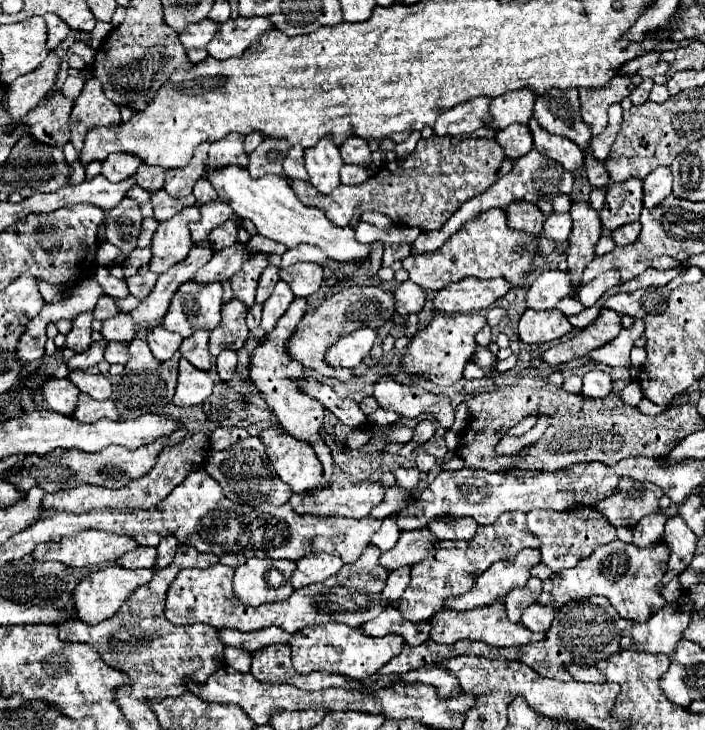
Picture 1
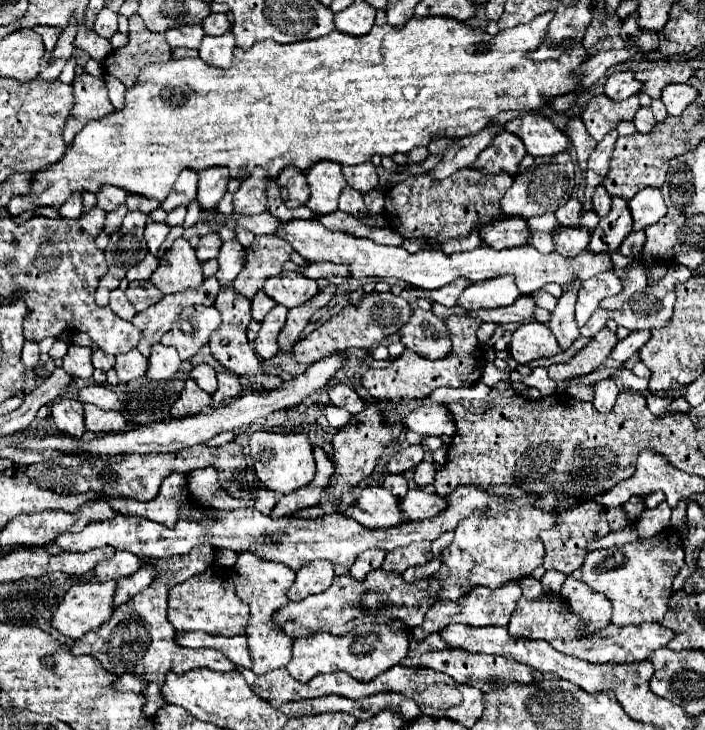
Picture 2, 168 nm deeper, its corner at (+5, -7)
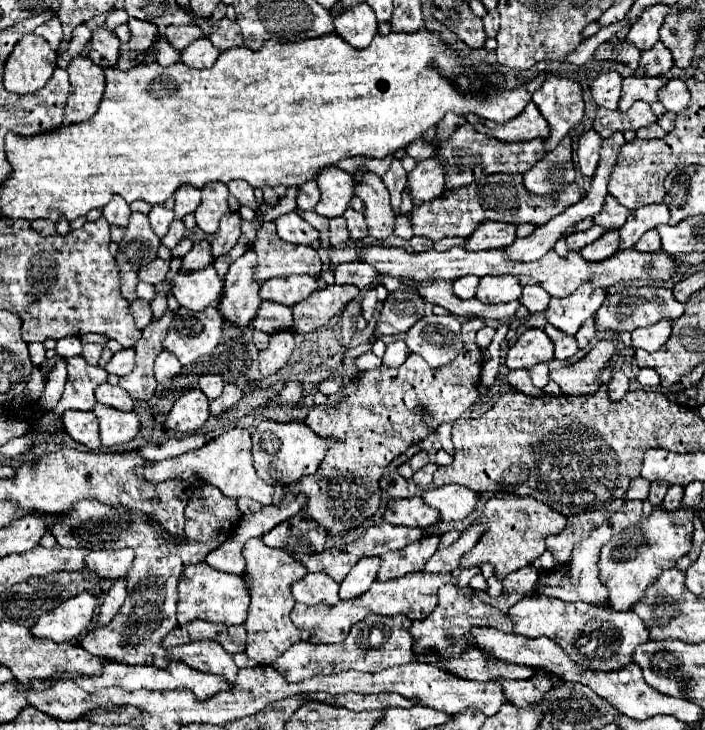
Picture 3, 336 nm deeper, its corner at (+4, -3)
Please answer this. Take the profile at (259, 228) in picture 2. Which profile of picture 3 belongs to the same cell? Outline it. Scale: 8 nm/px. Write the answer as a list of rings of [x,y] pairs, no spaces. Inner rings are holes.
[[[286,213],[286,215],[278,217],[276,227],[278,227],[278,235],[288,243],[312,245],[320,237],[318,229],[308,225],[298,213]]]

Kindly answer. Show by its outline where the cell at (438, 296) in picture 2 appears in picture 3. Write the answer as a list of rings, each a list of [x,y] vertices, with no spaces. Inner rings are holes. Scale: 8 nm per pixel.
[[[475,275],[460,277],[458,281],[454,281],[454,293],[456,293],[460,299],[472,299],[474,293],[476,293],[478,281],[480,281],[480,278]]]

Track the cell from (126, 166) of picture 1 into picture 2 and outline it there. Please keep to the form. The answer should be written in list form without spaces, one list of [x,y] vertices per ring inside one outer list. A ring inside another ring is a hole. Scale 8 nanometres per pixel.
[[[101,185],[101,193],[97,193],[97,205],[103,211],[113,211],[117,209],[121,203],[125,203],[125,189],[117,189],[113,185]]]

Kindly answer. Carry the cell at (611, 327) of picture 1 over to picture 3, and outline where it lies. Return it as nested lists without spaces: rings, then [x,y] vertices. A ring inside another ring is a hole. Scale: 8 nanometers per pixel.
[[[598,341],[590,353],[570,367],[550,371],[550,379],[556,381],[564,395],[592,395],[600,387],[600,371],[604,371],[614,355],[612,341]]]

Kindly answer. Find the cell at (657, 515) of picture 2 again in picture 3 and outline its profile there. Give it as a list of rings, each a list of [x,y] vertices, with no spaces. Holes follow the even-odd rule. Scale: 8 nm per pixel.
[[[672,485],[672,487],[668,489],[668,493],[666,493],[662,505],[664,505],[666,509],[670,509],[670,511],[672,511],[672,509],[678,509],[680,503],[682,503],[682,493],[684,493],[684,487]]]

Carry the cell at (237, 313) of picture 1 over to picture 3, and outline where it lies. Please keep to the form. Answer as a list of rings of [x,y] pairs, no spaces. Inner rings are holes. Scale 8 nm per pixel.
[[[250,249],[230,265],[230,271],[224,277],[224,297],[218,311],[238,327],[246,327],[262,303],[258,295],[260,281],[254,281],[254,265],[256,257]]]

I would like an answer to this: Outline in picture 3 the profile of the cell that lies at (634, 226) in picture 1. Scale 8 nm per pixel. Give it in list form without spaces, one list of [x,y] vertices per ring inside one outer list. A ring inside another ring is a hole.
[[[650,229],[644,233],[644,237],[634,245],[634,249],[638,251],[648,251],[648,253],[656,253],[660,251],[660,235],[656,229]]]

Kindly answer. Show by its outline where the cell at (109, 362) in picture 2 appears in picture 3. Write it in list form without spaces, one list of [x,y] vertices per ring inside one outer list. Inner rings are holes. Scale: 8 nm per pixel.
[[[86,343],[84,349],[82,349],[82,357],[84,357],[90,365],[98,365],[100,353],[102,353],[102,345],[94,345],[94,343]]]

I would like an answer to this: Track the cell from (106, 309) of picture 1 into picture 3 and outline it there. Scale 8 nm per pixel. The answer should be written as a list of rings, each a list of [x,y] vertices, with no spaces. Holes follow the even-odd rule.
[[[132,213],[130,223],[126,227],[126,235],[120,243],[120,251],[116,257],[120,279],[122,279],[122,295],[128,301],[138,299],[136,285],[138,285],[138,271],[156,259],[160,247],[160,239],[150,229],[148,215],[144,213]]]

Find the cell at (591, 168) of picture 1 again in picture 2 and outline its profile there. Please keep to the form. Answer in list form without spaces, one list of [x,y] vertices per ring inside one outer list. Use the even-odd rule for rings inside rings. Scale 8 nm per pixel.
[[[599,185],[599,187],[595,189],[595,193],[593,193],[593,197],[591,197],[591,205],[593,205],[593,211],[595,211],[599,217],[603,217],[603,215],[609,213],[611,197],[609,197],[609,193],[605,193],[605,187],[603,187],[603,185]]]

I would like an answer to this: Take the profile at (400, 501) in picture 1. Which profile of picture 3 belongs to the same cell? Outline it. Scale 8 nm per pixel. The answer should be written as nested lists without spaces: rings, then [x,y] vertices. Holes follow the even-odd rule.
[[[444,485],[432,491],[426,491],[422,499],[440,511],[444,521],[466,519],[480,503],[480,493],[466,489],[462,485]]]

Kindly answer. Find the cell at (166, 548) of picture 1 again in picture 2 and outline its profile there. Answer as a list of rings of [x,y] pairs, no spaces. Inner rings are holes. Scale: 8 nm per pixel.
[[[145,563],[145,565],[141,565],[141,569],[137,573],[119,579],[119,587],[115,593],[115,607],[129,601],[133,595],[141,593],[153,581],[155,575],[157,575],[157,569],[153,569],[153,563]]]

